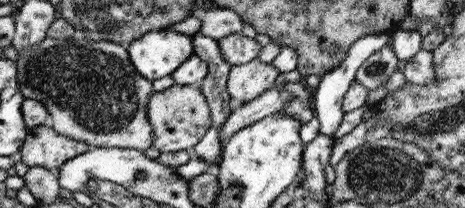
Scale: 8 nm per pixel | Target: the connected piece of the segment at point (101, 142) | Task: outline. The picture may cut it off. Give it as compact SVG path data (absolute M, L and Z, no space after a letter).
M47 37L44 42L31 47L31 49L18 52L19 57L16 61L17 69L19 72L19 85L22 96L25 98L32 98L39 103L42 103L50 118L52 119L51 129L63 134L66 137L76 138L76 141L84 141L94 148L130 148L145 150L152 145L152 133L155 132L155 127L151 125L148 115L148 100L155 94L153 90L153 82L144 78L143 75L135 69L135 65L131 62L130 51L122 47L122 45L112 43L110 41L91 41L88 38L74 39L68 38L64 41L62 39Z

